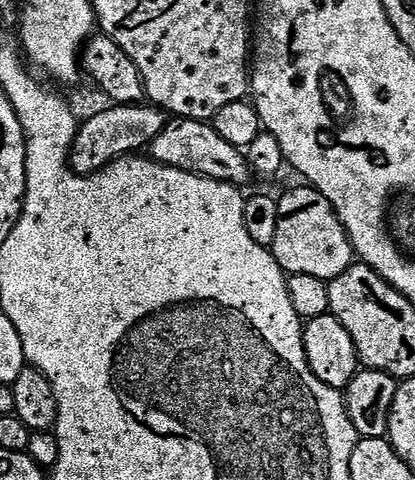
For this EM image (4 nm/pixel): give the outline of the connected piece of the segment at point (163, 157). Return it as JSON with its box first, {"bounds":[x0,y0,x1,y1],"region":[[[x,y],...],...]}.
{"bounds":[146,118,254,189],"region":[[[169,118],[162,133],[154,137],[154,141],[146,151],[155,163],[182,169],[186,173],[210,177],[214,181],[232,183],[241,189],[247,188],[247,183],[254,179],[254,172],[248,165],[247,154],[241,148],[230,145],[230,141],[218,137],[211,122],[203,119]]]}

